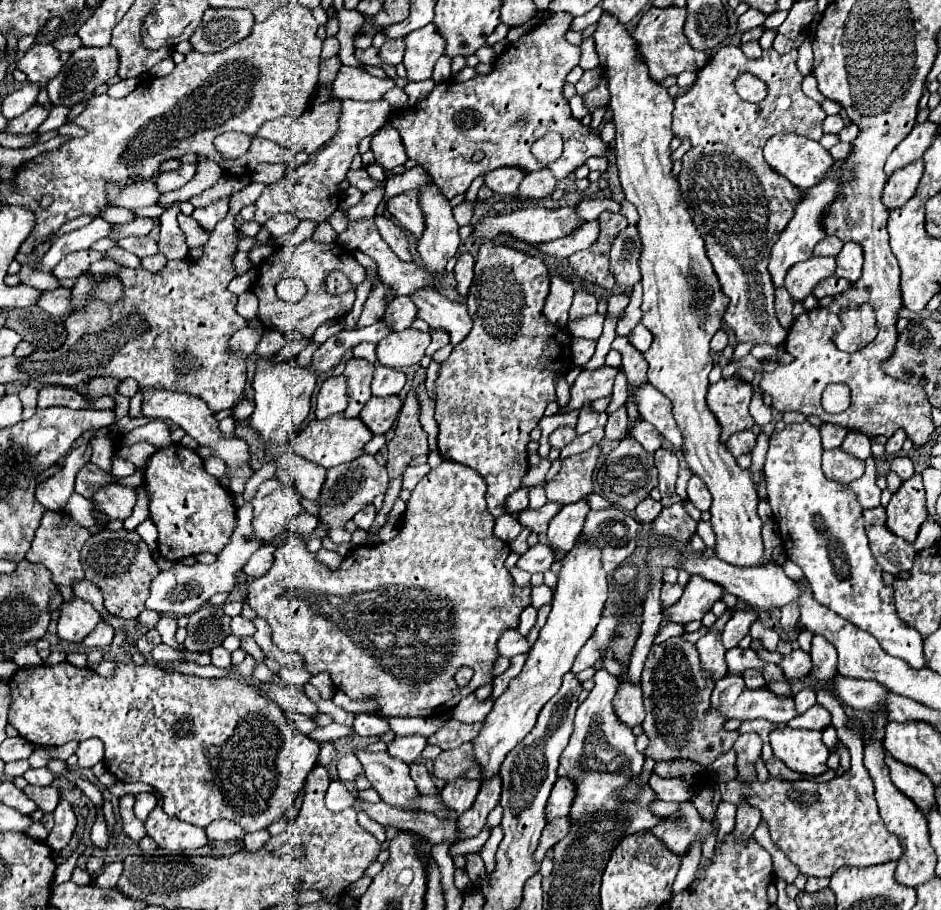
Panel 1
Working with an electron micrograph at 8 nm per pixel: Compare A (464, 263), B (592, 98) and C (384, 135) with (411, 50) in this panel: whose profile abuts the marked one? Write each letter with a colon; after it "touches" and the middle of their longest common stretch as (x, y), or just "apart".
A: apart
B: apart
C: apart

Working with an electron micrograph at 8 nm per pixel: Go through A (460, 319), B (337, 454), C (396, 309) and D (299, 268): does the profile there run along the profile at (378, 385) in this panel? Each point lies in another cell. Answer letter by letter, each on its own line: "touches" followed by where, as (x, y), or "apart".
A: apart
B: apart
C: apart
D: apart

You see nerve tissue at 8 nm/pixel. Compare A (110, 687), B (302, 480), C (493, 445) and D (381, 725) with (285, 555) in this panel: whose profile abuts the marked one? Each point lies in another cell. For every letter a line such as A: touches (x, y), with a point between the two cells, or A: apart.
A: apart
B: apart
C: touches (482, 477)
D: touches (381, 716)

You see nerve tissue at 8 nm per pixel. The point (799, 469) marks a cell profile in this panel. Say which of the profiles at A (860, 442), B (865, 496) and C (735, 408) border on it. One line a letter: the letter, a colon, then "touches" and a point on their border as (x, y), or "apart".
A: apart
B: touches (855, 496)
C: apart

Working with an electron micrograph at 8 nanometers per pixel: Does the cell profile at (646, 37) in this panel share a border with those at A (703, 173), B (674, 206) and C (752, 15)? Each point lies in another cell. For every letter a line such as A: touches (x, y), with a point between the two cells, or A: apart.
A: touches (704, 66)
B: touches (643, 58)
C: apart

